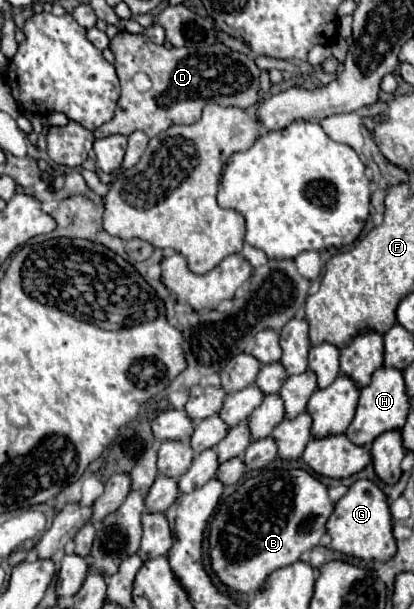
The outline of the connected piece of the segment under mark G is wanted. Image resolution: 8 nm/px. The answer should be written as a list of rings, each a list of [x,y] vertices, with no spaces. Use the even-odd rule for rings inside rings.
[[[358,479],[348,493],[336,503],[336,509],[328,521],[328,533],[332,537],[328,549],[334,553],[346,553],[356,557],[356,563],[368,563],[374,559],[390,559],[396,553],[396,539],[392,533],[392,515],[388,511],[386,493],[370,479]]]

